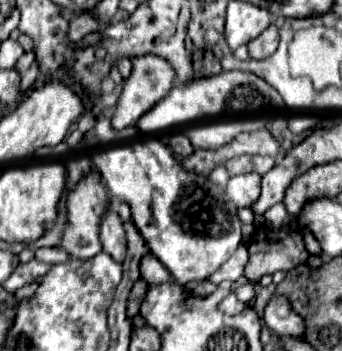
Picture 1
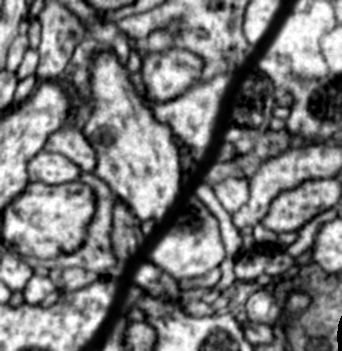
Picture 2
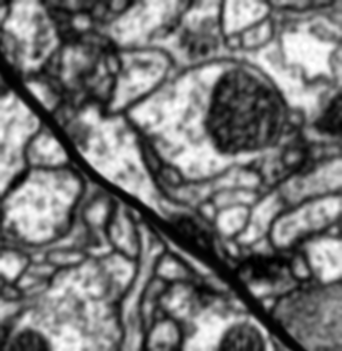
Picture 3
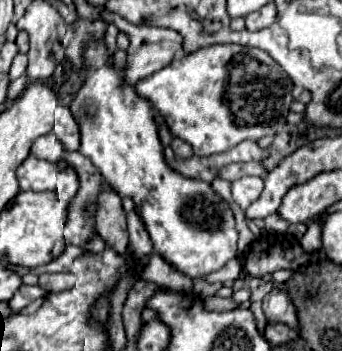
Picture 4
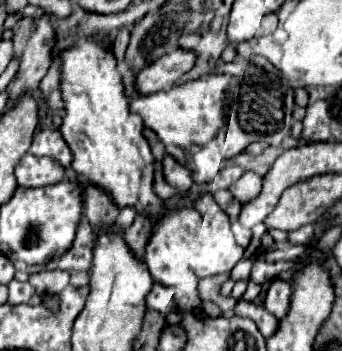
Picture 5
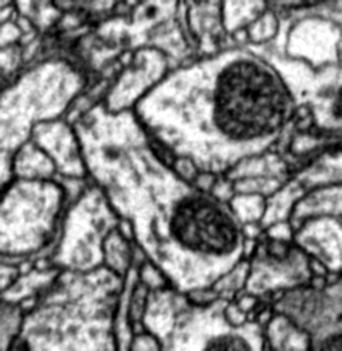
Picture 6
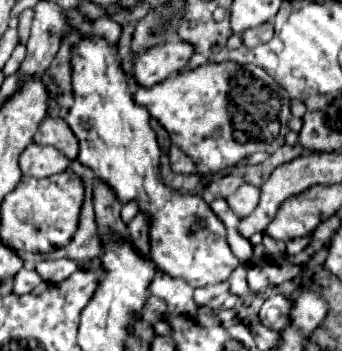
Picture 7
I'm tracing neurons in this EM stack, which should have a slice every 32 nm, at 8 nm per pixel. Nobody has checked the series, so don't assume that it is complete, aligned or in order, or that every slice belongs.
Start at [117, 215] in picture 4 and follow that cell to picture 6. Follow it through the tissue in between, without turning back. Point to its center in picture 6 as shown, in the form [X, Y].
[118, 252]

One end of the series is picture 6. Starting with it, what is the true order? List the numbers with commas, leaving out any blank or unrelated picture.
6, 1, 3, 4, 2, 7, 5

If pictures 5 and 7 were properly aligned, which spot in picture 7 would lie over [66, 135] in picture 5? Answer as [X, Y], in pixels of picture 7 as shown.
[71, 124]

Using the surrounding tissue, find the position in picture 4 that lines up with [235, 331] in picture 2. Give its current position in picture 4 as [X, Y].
[250, 326]

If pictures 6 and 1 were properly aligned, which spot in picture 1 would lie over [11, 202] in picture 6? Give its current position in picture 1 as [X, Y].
[8, 181]

